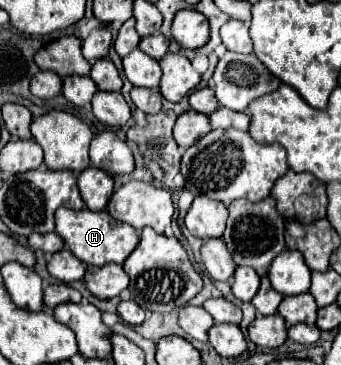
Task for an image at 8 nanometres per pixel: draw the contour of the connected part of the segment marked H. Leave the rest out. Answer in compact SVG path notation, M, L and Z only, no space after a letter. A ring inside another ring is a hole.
M59 207L55 211L55 223L57 223L55 229L57 235L65 241L71 253L75 253L75 257L79 257L87 265L97 265L97 267L105 263L123 265L139 243L139 233L131 225L113 219L107 211L89 211L89 209L73 211L67 207ZM109 259L121 259L121 261L109 261Z

